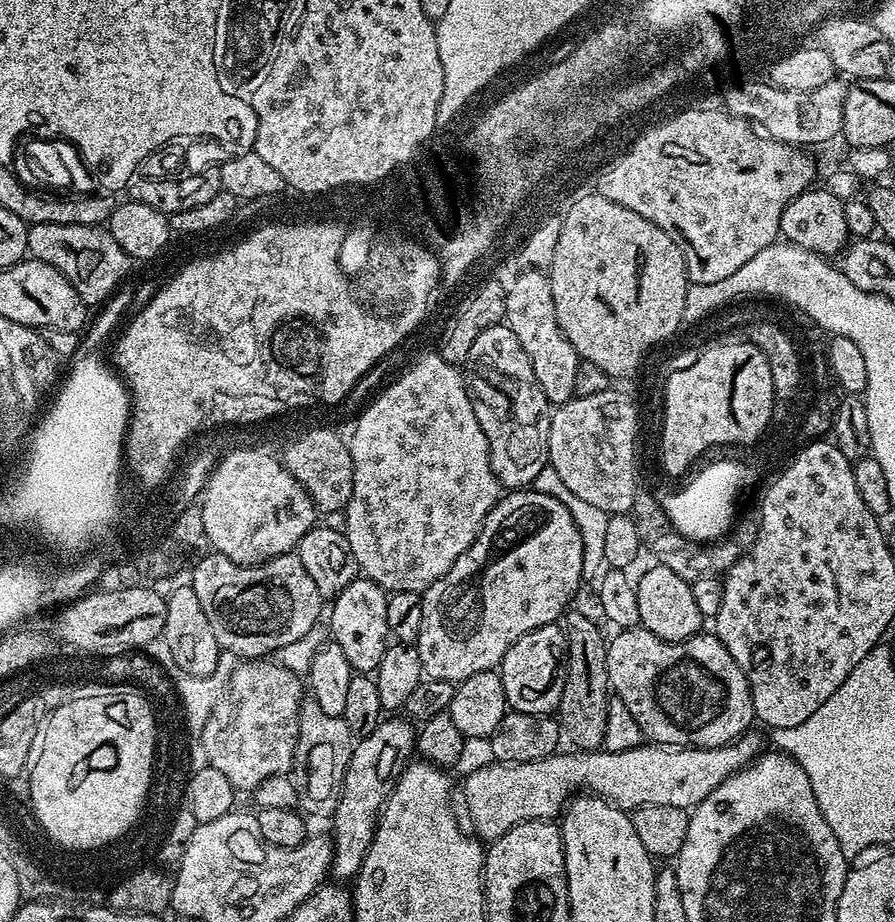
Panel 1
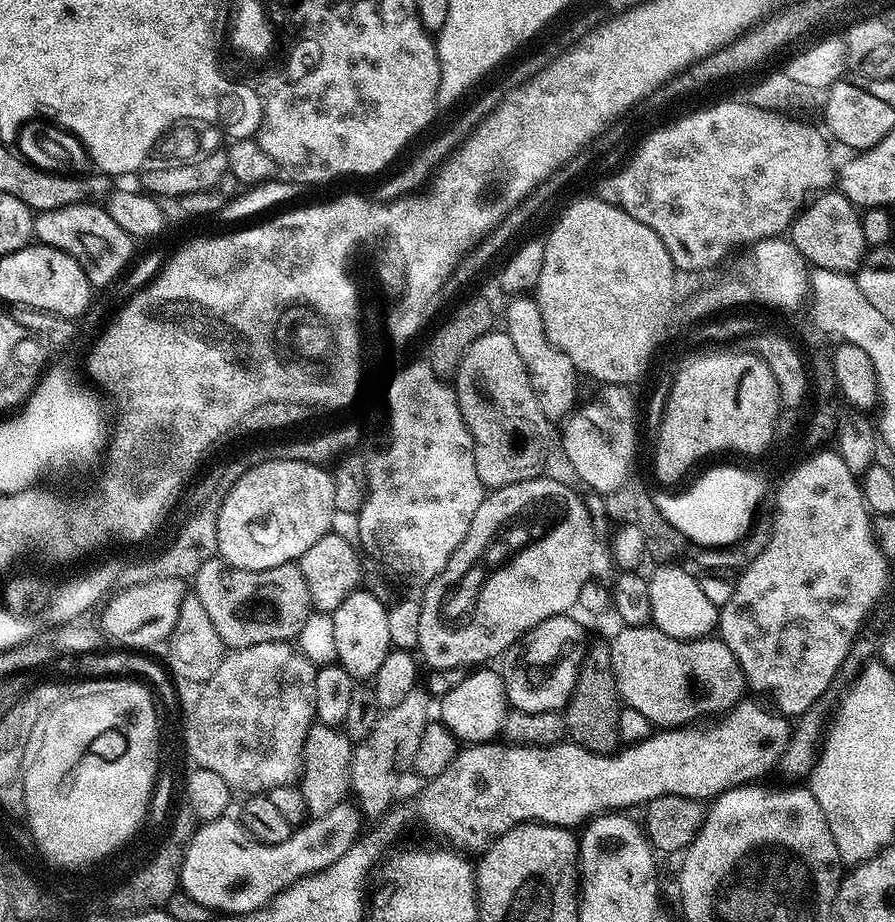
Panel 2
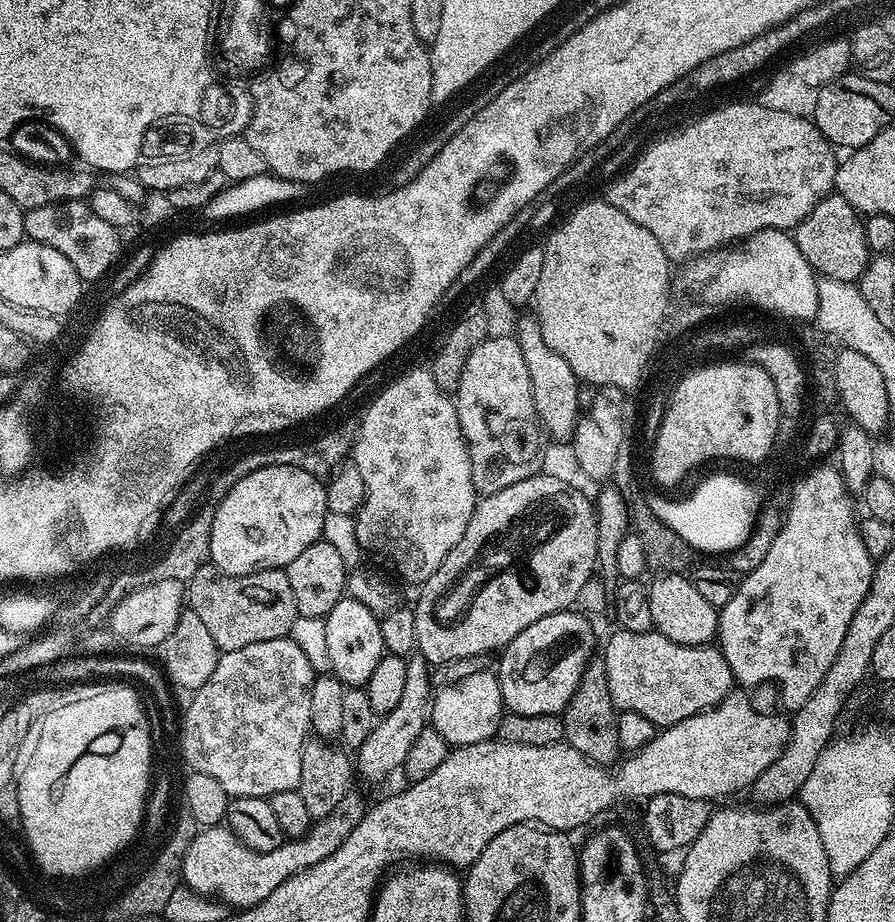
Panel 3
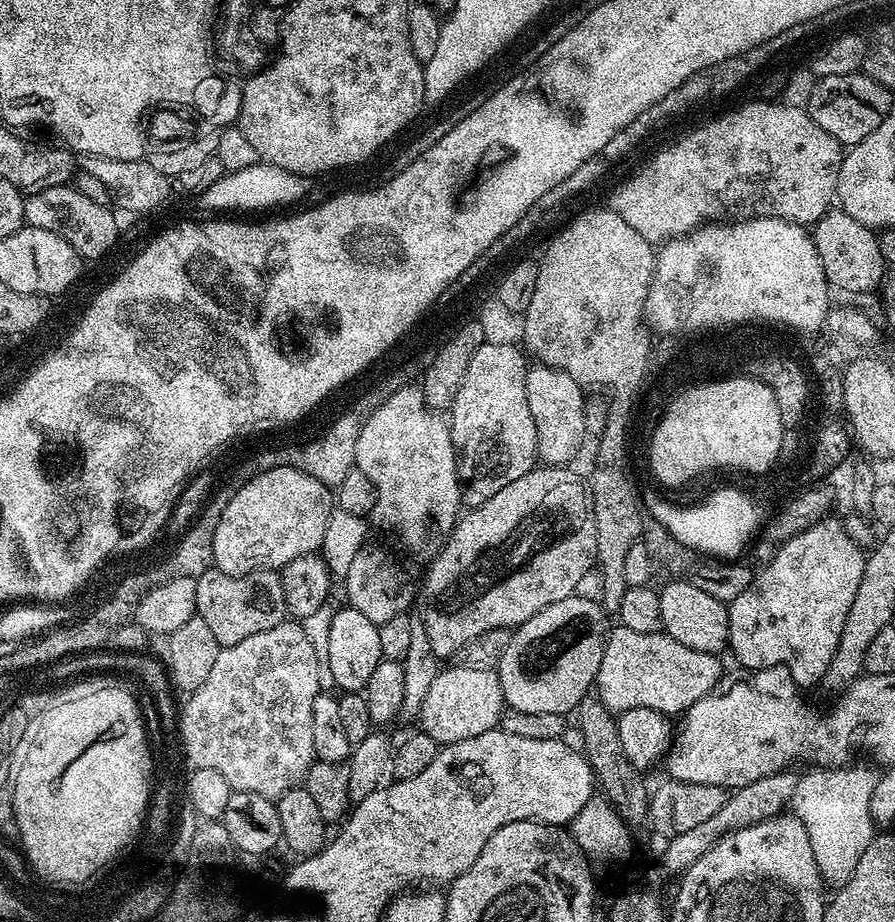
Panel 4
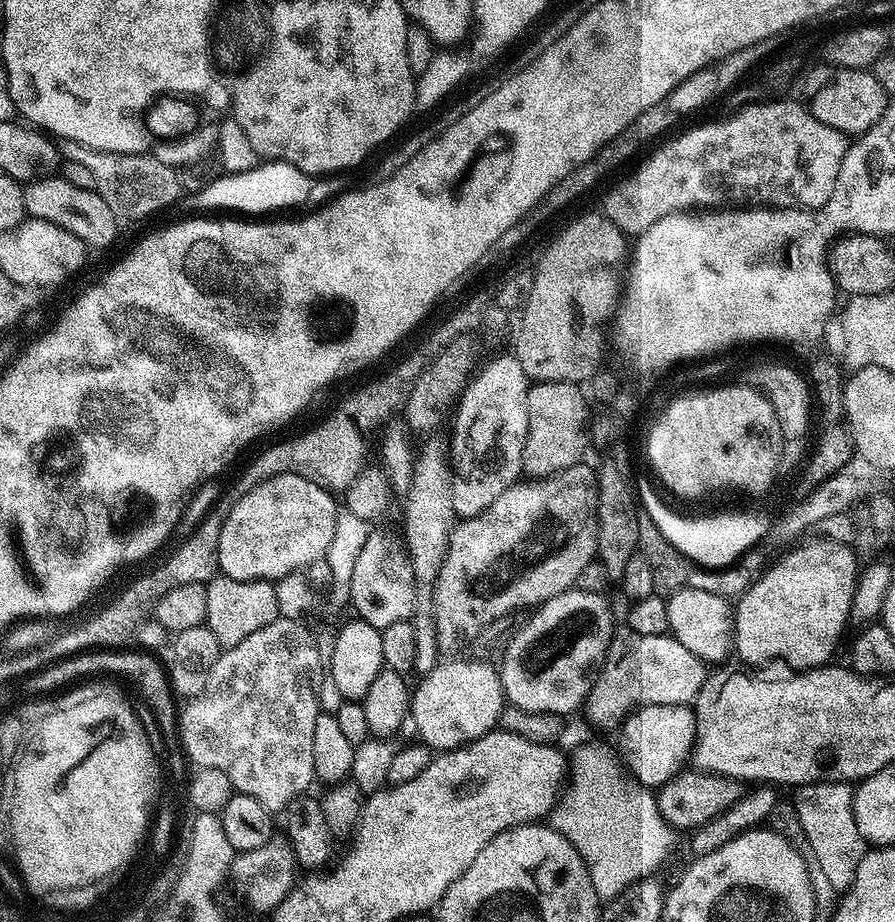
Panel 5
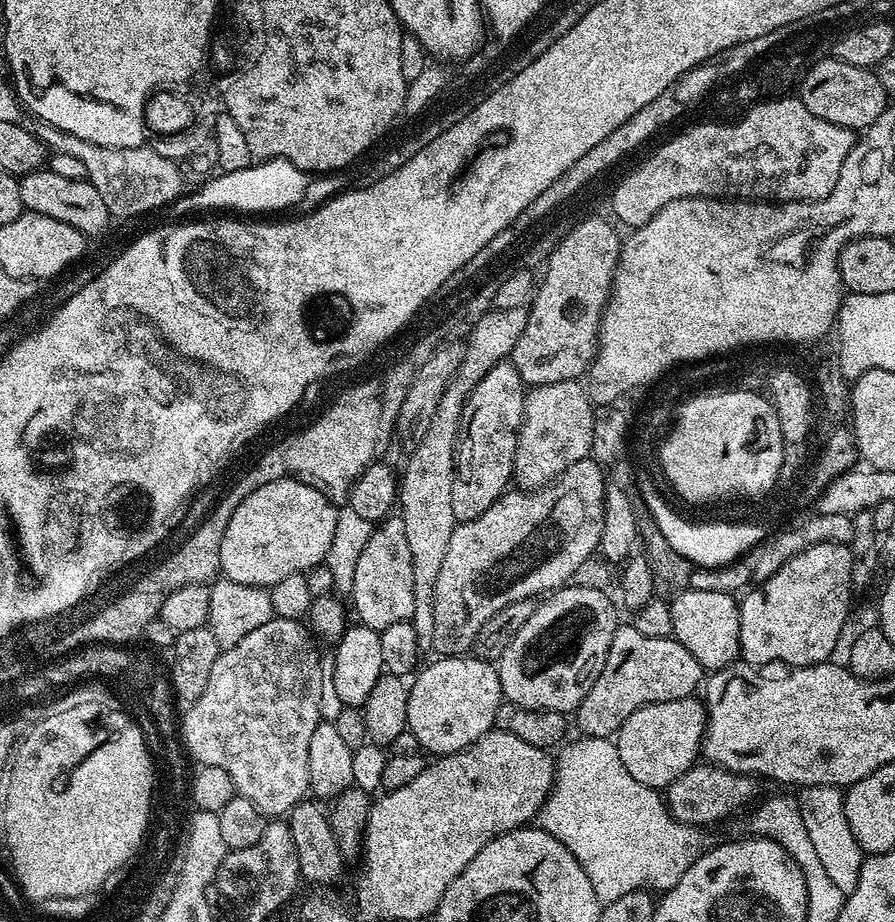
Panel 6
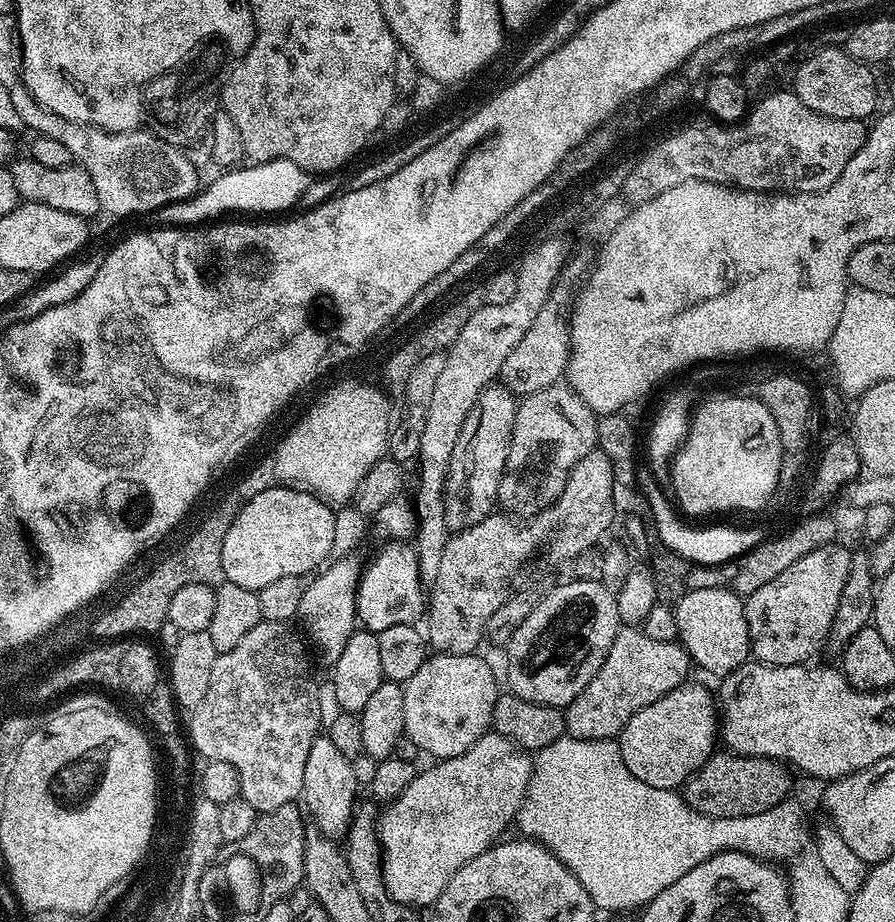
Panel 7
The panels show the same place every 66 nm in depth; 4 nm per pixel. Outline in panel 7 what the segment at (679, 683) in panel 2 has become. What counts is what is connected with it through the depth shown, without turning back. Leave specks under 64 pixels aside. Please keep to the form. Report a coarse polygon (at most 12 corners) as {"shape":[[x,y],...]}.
{"shape":[[621,627],[564,712],[567,735],[616,740],[689,679],[679,643]]}

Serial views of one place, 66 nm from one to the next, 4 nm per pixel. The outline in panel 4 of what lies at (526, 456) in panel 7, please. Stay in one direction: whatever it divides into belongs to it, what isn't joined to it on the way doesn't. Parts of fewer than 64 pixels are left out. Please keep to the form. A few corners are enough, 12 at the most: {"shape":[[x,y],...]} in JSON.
{"shape":[[533,363],[526,402],[548,466],[586,440],[585,389]]}

